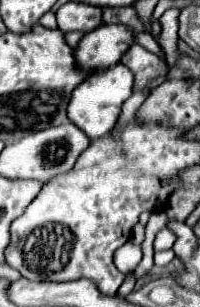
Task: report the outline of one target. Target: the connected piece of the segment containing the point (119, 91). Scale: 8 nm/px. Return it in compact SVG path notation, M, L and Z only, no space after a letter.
M121 63L107 67L105 71L91 73L87 77L87 81L83 81L83 85L79 85L71 95L71 101L67 107L69 121L73 125L77 125L89 139L103 137L117 123L117 119L121 115L121 105L131 97L133 81L135 81L133 73Z

